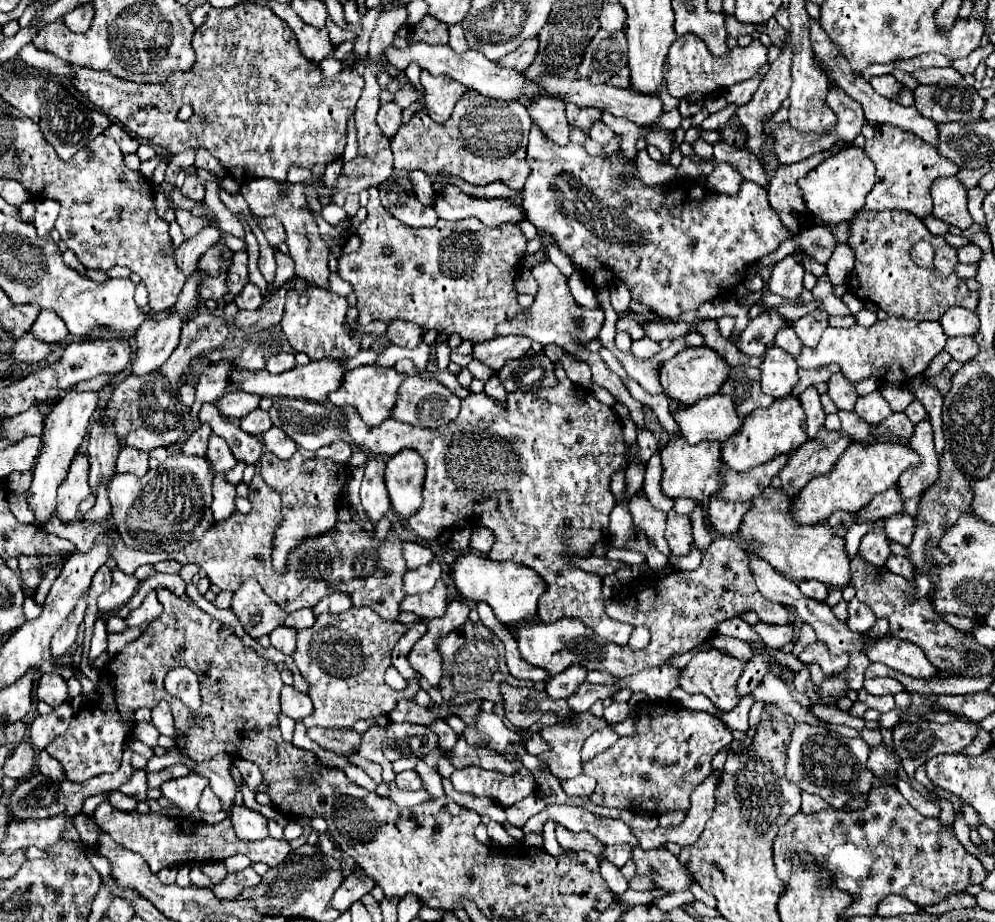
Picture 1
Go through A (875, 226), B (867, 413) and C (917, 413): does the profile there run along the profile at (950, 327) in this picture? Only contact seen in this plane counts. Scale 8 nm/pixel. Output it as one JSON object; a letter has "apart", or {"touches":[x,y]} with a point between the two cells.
{"A":{"touches":[957,306]},"B":"apart","C":"apart"}

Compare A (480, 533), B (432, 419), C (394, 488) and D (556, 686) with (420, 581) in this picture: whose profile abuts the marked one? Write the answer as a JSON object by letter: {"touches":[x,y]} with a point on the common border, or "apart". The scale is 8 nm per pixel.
{"A":"apart","B":"apart","C":"apart","D":"apart"}

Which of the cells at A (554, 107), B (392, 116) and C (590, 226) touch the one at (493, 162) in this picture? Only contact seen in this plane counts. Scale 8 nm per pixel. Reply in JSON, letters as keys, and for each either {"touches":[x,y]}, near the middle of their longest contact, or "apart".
{"A":{"touches":[529,114]},"B":{"touches":[397,131]},"C":{"touches":[525,157]}}

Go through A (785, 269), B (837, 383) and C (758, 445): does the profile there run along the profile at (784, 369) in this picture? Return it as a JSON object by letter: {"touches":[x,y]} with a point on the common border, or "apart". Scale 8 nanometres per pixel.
{"A":"apart","B":"apart","C":{"touches":[782,397]}}

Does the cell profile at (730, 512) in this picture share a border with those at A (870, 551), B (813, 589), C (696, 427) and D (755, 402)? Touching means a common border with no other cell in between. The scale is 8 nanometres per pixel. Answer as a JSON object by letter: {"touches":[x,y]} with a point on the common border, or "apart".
{"A":"apart","B":"apart","C":"apart","D":"apart"}

